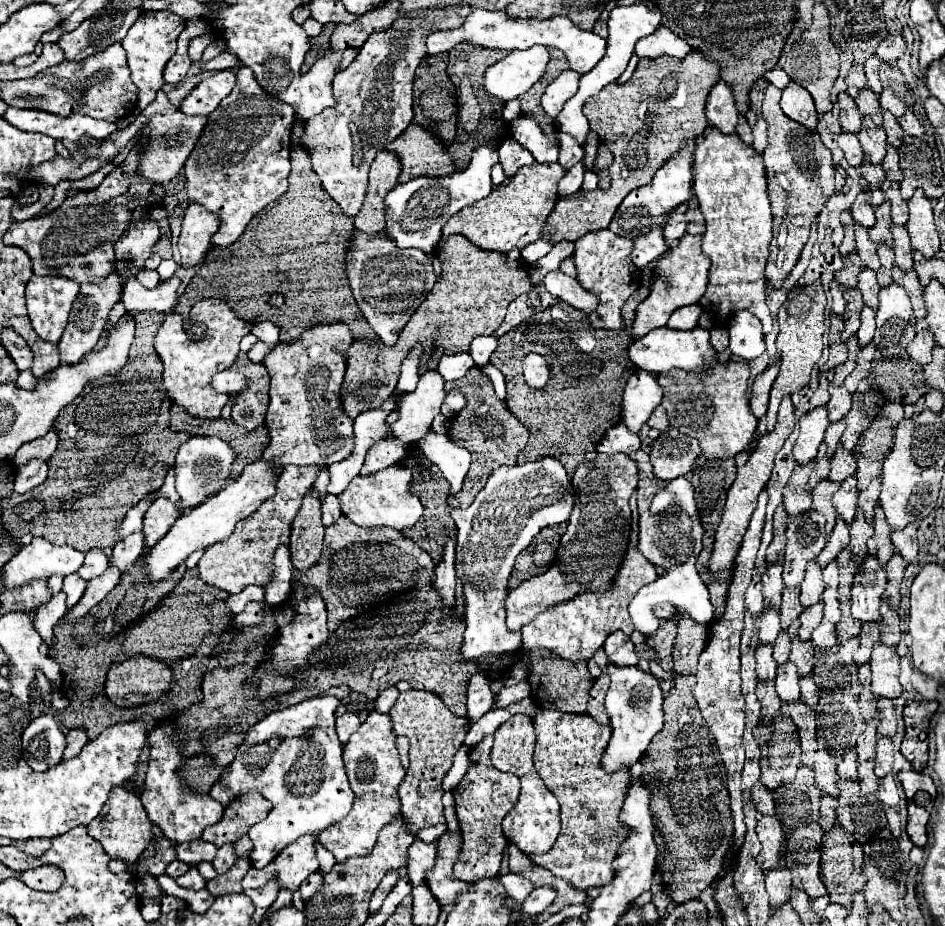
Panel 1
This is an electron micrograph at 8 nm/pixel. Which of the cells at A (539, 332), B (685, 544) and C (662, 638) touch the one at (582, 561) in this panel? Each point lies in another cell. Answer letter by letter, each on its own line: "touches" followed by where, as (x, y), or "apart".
A: touches (581, 463)
B: touches (638, 470)
C: apart

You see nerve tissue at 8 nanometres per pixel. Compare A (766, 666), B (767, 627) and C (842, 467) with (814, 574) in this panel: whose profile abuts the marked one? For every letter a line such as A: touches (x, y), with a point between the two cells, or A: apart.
A: apart
B: apart
C: apart

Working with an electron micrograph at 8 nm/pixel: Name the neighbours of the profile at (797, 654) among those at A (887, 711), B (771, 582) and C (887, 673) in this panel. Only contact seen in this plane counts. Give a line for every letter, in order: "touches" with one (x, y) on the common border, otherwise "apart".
A: apart
B: apart
C: apart

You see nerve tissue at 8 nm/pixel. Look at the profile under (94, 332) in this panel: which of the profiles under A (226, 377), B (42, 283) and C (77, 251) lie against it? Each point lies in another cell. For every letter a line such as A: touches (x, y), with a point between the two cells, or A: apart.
A: apart
B: touches (69, 314)
C: touches (103, 280)

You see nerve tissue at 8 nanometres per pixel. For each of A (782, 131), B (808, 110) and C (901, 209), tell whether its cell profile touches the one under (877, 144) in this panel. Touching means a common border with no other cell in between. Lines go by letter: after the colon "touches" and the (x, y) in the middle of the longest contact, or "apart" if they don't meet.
A: apart
B: apart
C: apart

